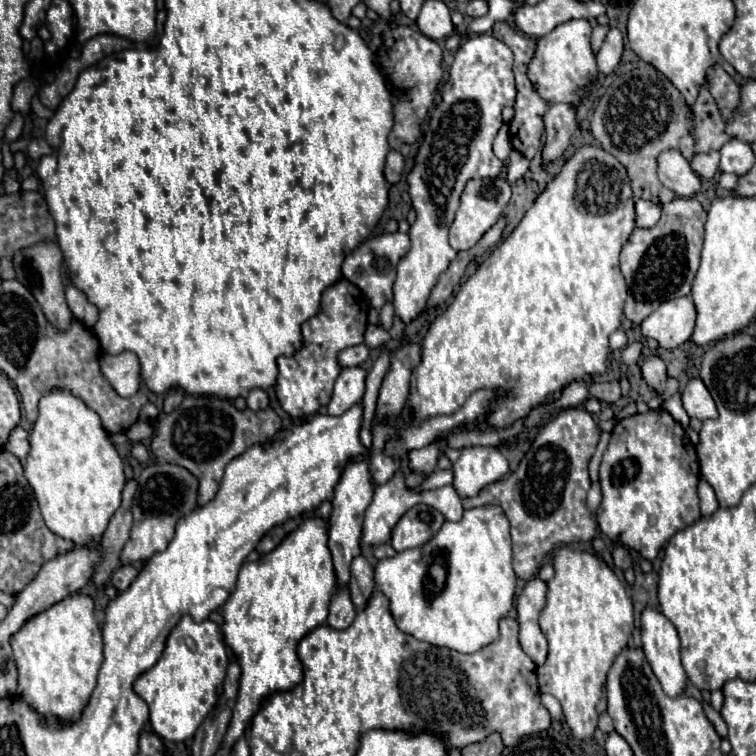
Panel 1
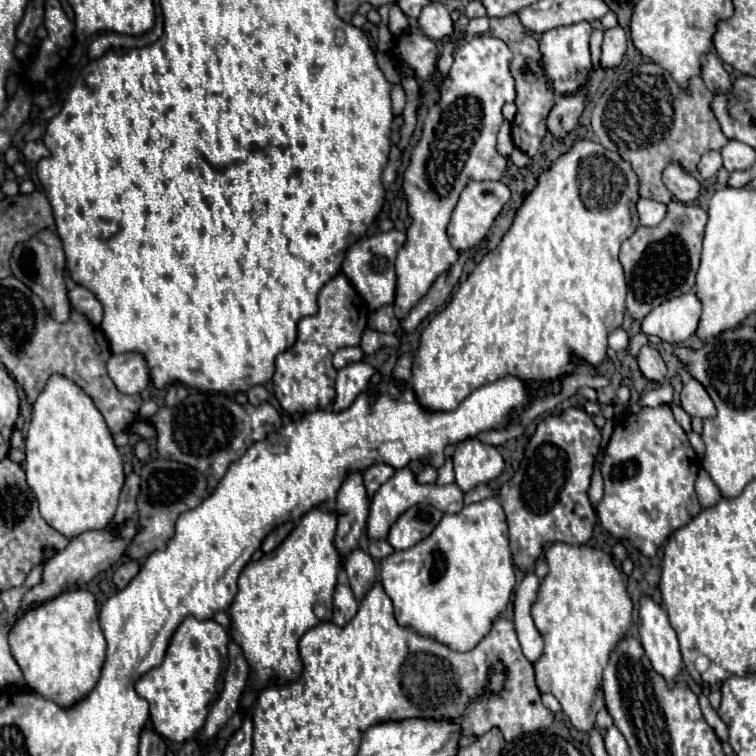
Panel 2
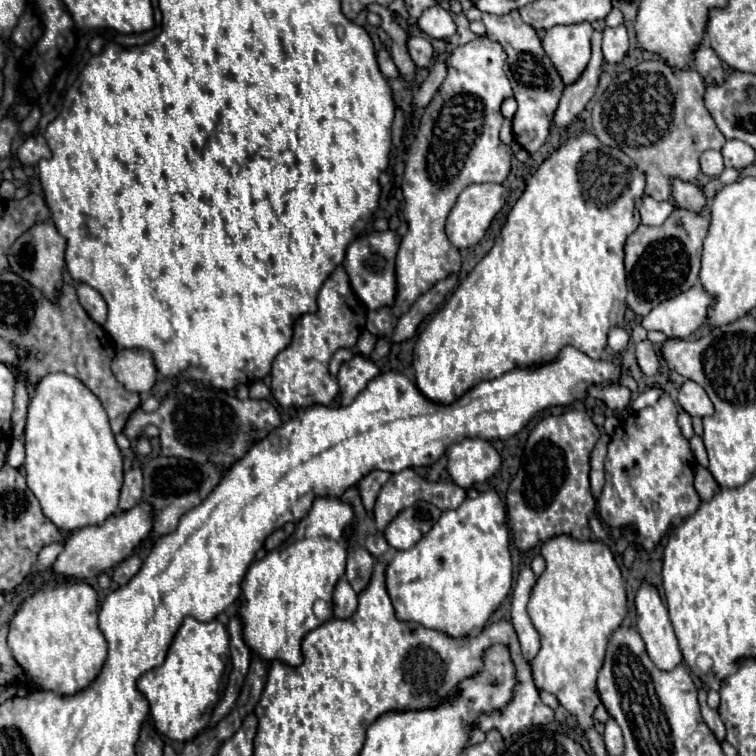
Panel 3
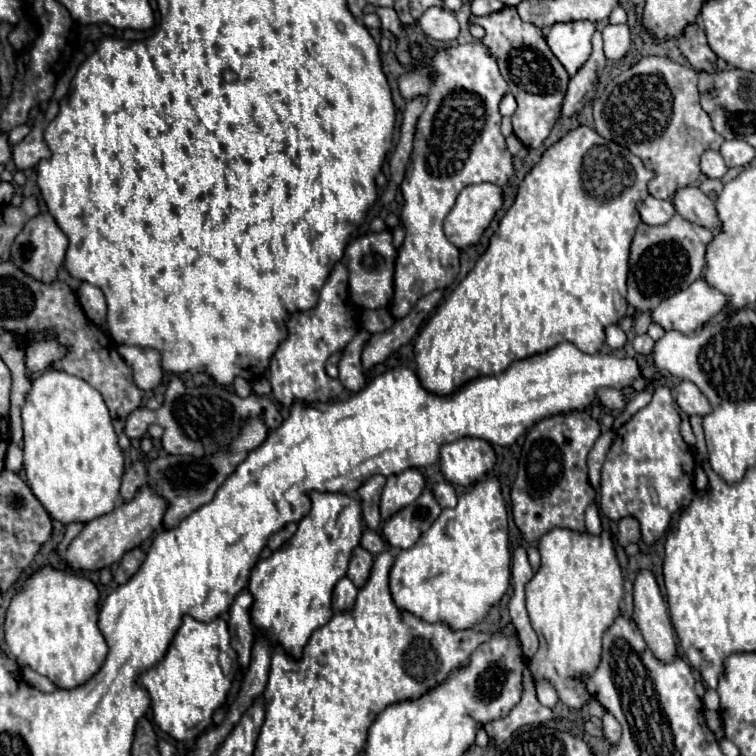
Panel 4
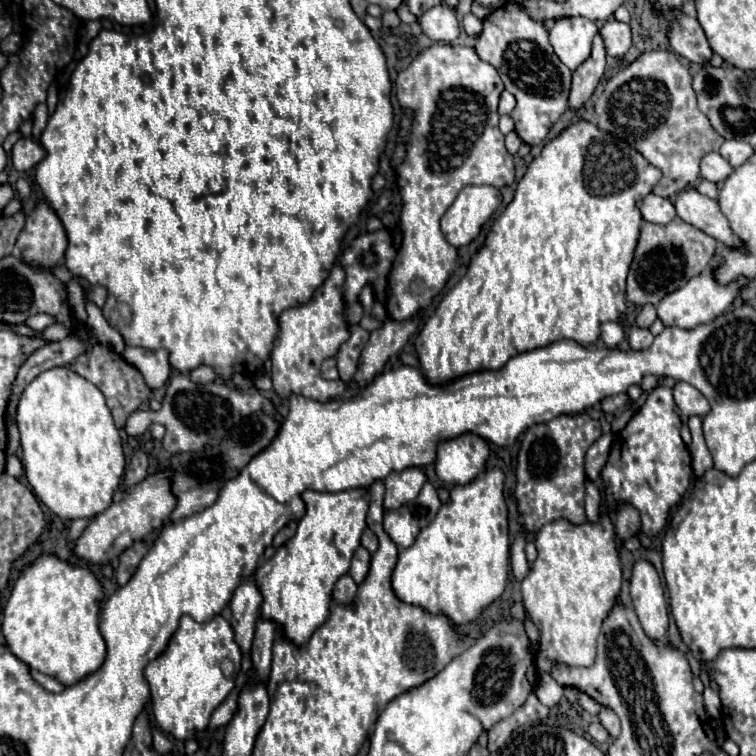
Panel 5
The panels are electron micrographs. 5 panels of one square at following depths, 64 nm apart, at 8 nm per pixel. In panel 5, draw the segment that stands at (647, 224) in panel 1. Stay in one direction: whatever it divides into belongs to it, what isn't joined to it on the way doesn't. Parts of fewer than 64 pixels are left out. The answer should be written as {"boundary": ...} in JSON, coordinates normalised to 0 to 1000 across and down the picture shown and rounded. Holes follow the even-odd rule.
{"boundary":[[[857,257],[852,262],[847,280],[849,280],[849,288],[862,296],[884,296],[884,294],[889,294],[889,288],[894,288],[892,270],[868,257]]]}

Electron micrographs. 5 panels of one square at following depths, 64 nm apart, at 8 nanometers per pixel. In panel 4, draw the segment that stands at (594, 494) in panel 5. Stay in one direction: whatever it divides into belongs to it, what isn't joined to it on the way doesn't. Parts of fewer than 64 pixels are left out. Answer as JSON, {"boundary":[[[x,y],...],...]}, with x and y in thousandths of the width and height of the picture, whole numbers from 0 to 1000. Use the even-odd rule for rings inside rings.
{"boundary":[[[788,664],[780,667],[774,677],[774,696],[775,701],[786,708],[792,708],[796,702],[796,690],[792,672]]]}

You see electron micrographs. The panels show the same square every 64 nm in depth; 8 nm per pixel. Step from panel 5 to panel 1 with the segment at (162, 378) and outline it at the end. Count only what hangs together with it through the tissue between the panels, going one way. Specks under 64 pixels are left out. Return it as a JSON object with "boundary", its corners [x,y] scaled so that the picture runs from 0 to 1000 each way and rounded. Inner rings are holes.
{"boundary":[[[159,466],[153,471],[132,474],[132,492],[146,505],[146,511],[161,524],[177,524],[185,513],[185,484],[177,466]]]}

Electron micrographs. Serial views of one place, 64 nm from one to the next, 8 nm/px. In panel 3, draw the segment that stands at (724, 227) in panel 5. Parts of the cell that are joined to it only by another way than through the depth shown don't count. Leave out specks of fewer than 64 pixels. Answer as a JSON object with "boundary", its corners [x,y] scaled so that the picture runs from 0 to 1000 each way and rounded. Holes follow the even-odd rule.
{"boundary":[[[889,235],[886,243],[889,243],[889,262],[897,272],[918,278],[918,280],[929,280],[931,270],[934,270],[934,259],[918,241],[905,241],[899,235]]]}

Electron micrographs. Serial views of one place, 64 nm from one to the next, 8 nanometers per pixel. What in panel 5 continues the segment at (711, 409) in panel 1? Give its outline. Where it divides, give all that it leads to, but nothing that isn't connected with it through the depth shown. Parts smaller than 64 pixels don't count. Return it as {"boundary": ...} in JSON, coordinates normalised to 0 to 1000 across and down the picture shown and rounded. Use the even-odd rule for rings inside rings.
{"boundary":[[[894,505],[892,532],[905,550],[934,550],[939,545],[937,529],[910,505]]]}

